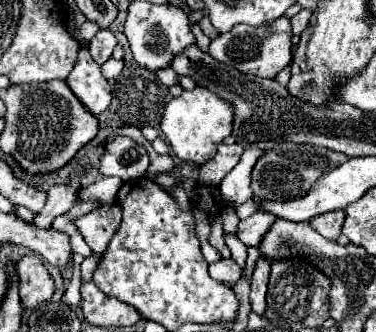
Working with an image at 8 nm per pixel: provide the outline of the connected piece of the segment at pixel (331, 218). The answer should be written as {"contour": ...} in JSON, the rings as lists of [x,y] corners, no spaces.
{"contour":[[[333,211],[333,213],[321,213],[319,217],[313,217],[309,225],[321,233],[323,237],[337,239],[341,235],[341,227],[345,221],[345,211]]]}

